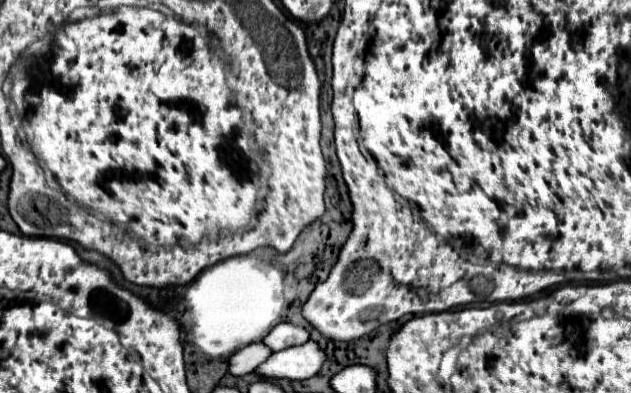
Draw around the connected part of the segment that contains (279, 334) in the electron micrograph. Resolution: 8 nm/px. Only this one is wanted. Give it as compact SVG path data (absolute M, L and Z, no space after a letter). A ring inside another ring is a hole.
M281 322L277 324L267 336L265 336L265 344L273 350L273 352L279 352L283 348L289 348L289 346L297 346L297 344L303 344L309 340L309 332L303 328L303 326L297 326L297 324L291 324L291 322Z

